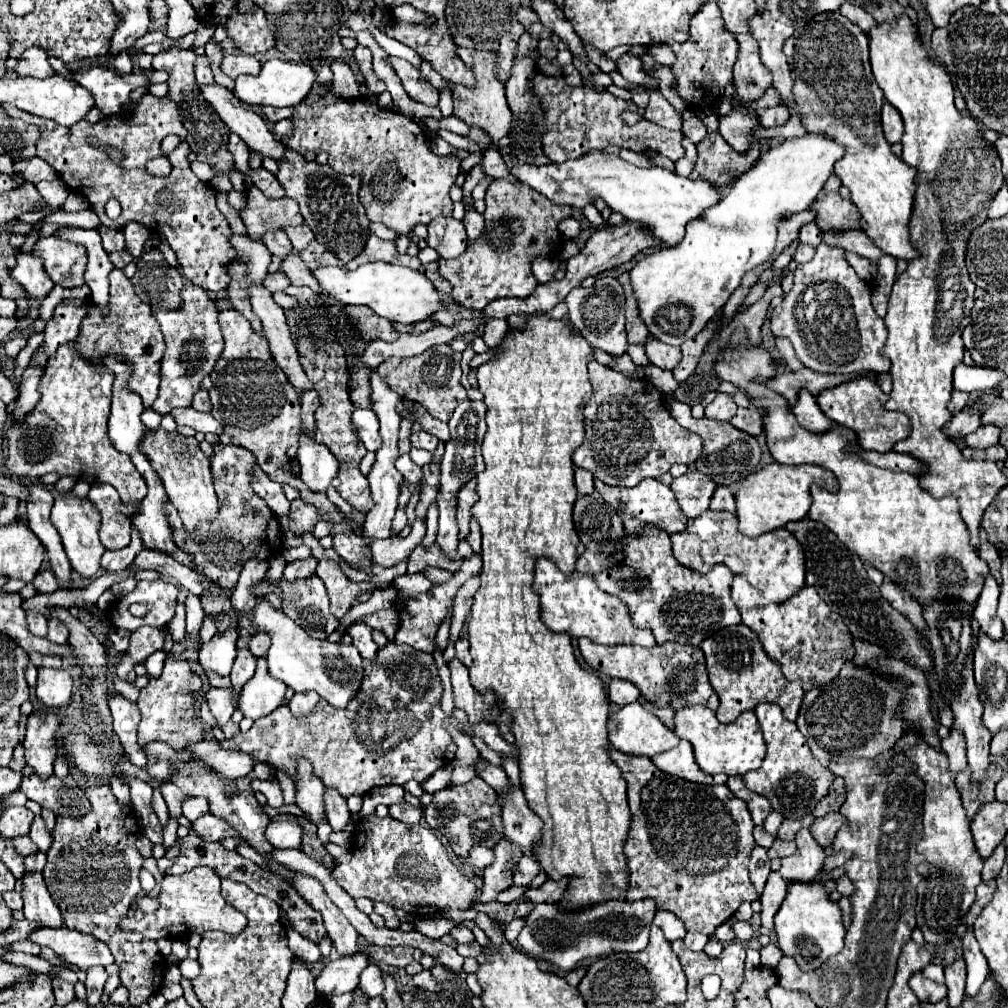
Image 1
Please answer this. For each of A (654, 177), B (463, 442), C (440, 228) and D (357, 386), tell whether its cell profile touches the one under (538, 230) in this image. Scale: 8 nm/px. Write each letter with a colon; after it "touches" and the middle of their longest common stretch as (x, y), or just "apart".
A: touches (544, 196)
B: apart
C: touches (460, 254)
D: apart

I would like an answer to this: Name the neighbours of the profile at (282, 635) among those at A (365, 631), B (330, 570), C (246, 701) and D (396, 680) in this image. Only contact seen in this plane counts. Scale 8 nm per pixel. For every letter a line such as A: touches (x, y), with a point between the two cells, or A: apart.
A: touches (357, 650)
B: apart
C: touches (271, 675)
D: touches (354, 694)

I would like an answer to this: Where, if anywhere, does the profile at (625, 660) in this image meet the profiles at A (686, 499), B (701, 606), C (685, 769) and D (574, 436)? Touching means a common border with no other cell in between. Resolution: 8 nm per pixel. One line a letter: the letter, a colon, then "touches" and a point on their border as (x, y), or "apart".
A: apart
B: touches (685, 643)
C: apart
D: touches (597, 674)

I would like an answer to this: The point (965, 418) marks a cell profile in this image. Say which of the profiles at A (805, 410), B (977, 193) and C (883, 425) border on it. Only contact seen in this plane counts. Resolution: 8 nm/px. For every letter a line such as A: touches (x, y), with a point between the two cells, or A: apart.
A: apart
B: touches (944, 426)
C: apart

